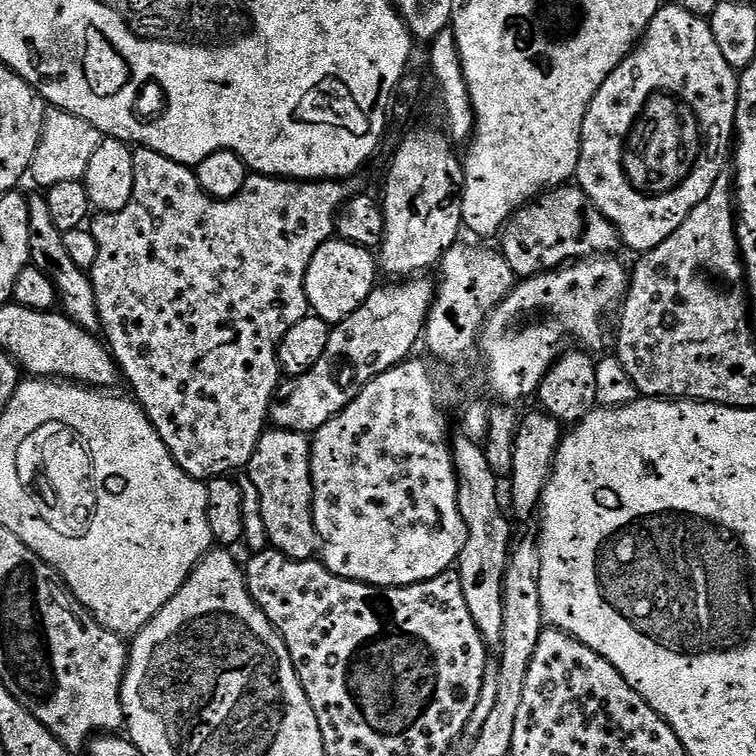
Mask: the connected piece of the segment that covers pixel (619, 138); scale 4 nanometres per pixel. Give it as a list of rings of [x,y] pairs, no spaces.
[[[665,3],[659,8],[650,26],[640,37],[640,43],[608,75],[606,82],[602,82],[600,92],[594,94],[586,110],[586,118],[582,122],[580,135],[580,157],[574,177],[575,183],[588,195],[588,201],[616,227],[617,237],[622,241],[623,247],[625,244],[626,247],[633,248],[636,254],[643,254],[654,250],[654,246],[662,246],[662,242],[666,242],[666,238],[670,238],[670,234],[674,234],[674,230],[678,230],[678,226],[682,226],[682,222],[690,218],[690,210],[694,210],[694,206],[698,206],[698,202],[702,202],[706,194],[710,194],[714,182],[718,182],[718,178],[725,175],[724,163],[727,160],[729,163],[730,145],[736,134],[736,111],[739,97],[740,77],[737,69],[732,68],[730,62],[726,62],[726,57],[722,55],[722,50],[714,38],[711,23],[690,14],[690,10],[686,10],[679,3]]]

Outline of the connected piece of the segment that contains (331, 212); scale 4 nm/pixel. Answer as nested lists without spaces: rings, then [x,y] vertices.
[[[137,147],[132,157],[134,194],[130,202],[117,212],[97,215],[90,224],[94,242],[98,242],[98,258],[94,258],[90,275],[94,286],[94,298],[98,302],[100,332],[106,341],[108,351],[112,354],[112,359],[116,362],[117,369],[122,373],[123,379],[124,376],[128,379],[128,384],[132,387],[131,395],[143,408],[150,423],[155,426],[156,433],[162,438],[166,450],[170,450],[174,462],[178,462],[178,466],[186,470],[190,478],[205,482],[214,480],[217,476],[236,474],[247,469],[260,437],[266,431],[272,402],[276,399],[282,383],[280,359],[276,356],[276,349],[280,347],[282,338],[286,338],[286,330],[290,330],[294,322],[302,322],[302,318],[309,315],[310,309],[304,289],[306,270],[318,246],[333,239],[336,231],[336,214],[348,199],[350,189],[347,188],[347,183],[338,180],[285,180],[278,176],[252,174],[237,196],[229,200],[214,200],[202,190],[195,171],[189,165],[174,162],[149,148]]]

